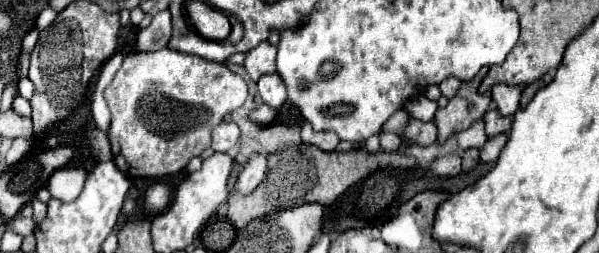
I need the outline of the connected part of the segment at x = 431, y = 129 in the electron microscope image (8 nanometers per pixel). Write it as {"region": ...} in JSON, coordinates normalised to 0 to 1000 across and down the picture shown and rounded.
{"region":[[[694,466],[681,474],[681,498],[678,498],[678,553],[681,561],[718,577],[728,553],[728,530],[731,530],[731,514],[728,514],[725,474],[708,482],[708,490],[701,490]]]}

